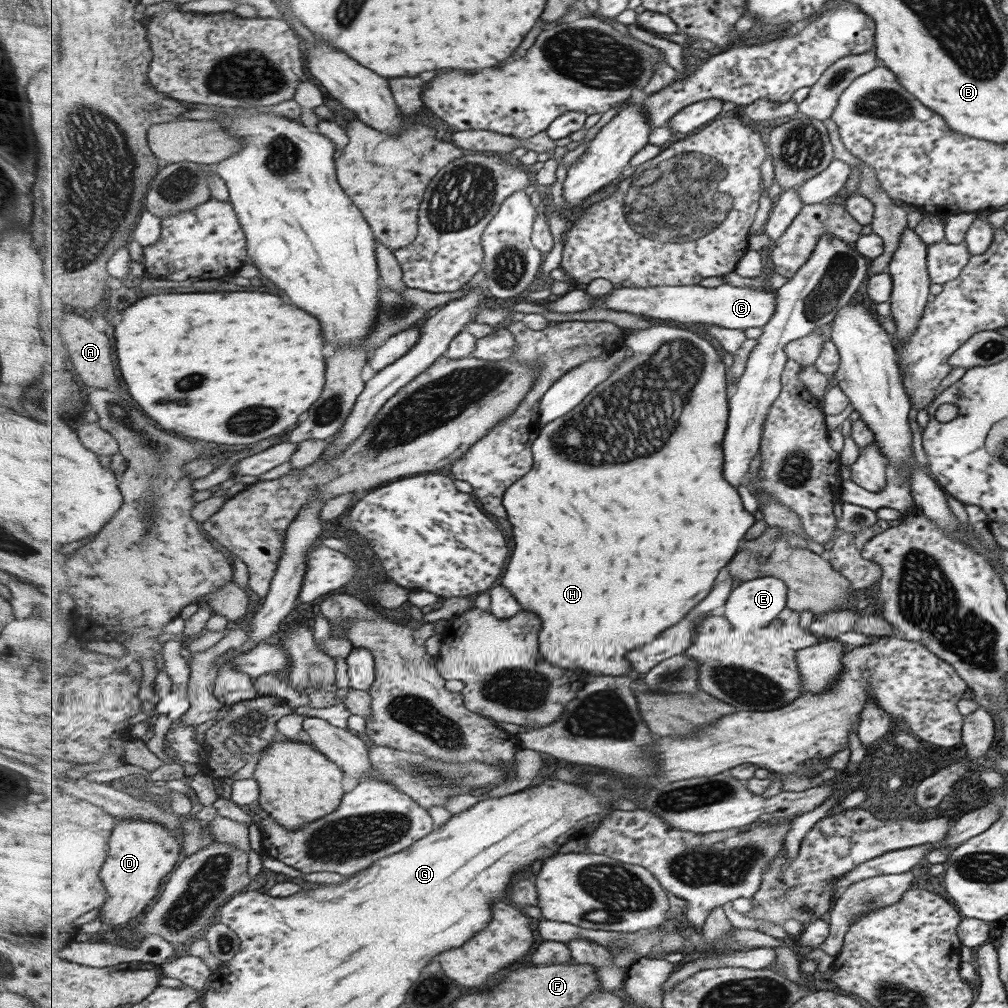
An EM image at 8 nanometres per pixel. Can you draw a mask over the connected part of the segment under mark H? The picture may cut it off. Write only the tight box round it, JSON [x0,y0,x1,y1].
[503,326,755,678]

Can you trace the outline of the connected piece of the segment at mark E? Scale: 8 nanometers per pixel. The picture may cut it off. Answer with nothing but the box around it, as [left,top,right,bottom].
[725,576,788,627]

